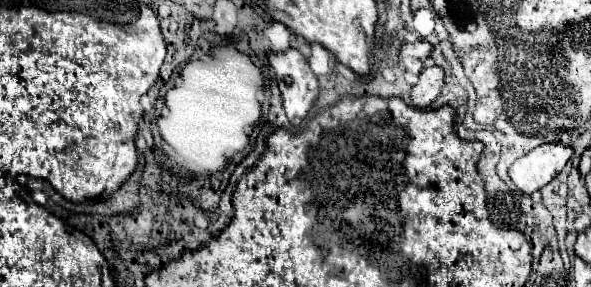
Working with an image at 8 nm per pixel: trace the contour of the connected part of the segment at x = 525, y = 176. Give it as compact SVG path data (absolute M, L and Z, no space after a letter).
M543 144L515 160L509 168L509 176L523 194L533 194L547 186L565 168L571 154L573 150L569 146Z

